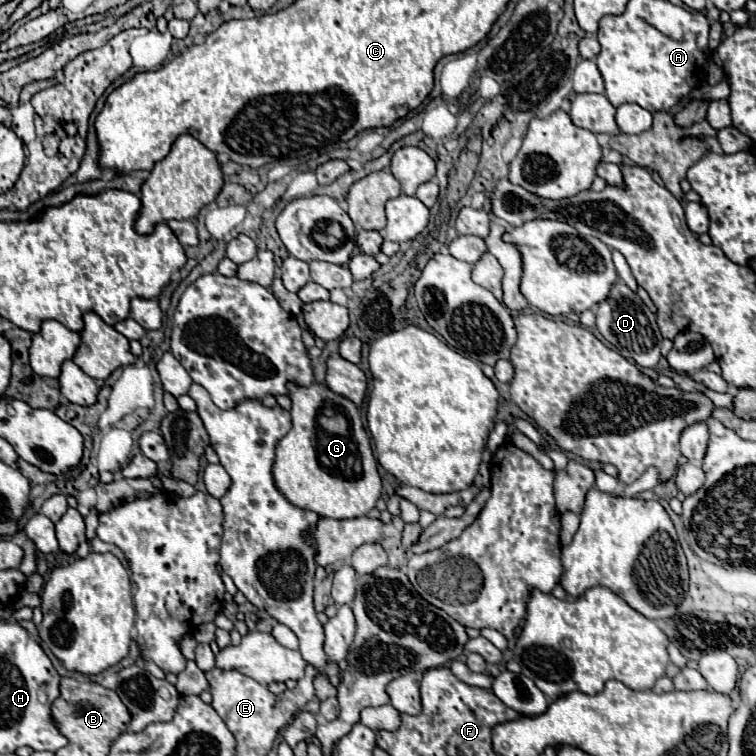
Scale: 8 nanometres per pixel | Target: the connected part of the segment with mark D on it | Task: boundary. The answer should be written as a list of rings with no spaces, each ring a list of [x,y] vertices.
[[[617,281],[611,289],[611,295],[601,301],[595,309],[597,315],[597,329],[599,333],[619,351],[629,353],[629,357],[641,367],[657,367],[661,357],[661,333],[655,323],[655,313],[641,301],[641,297],[631,291],[623,281]]]

